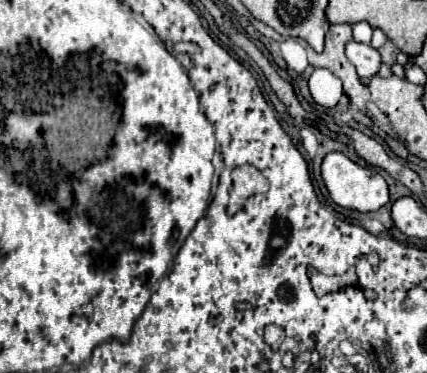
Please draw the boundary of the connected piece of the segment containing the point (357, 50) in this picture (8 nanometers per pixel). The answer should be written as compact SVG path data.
M357 41L347 43L347 57L355 65L357 75L363 85L369 85L369 81L377 75L379 67L383 63L381 55L375 47L365 45L365 43L357 43Z

